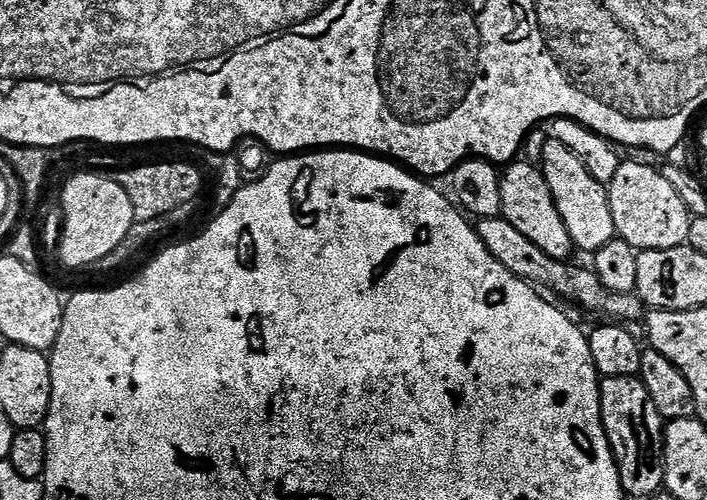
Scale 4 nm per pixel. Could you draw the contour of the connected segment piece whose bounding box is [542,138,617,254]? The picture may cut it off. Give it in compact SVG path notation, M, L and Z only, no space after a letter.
M549 138L544 144L544 164L542 171L550 186L550 194L558 206L558 214L562 214L562 222L566 222L566 230L570 230L570 238L577 249L594 254L606 242L617 239L614 226L614 214L610 214L608 189L600 184L586 170L586 166L562 141Z

